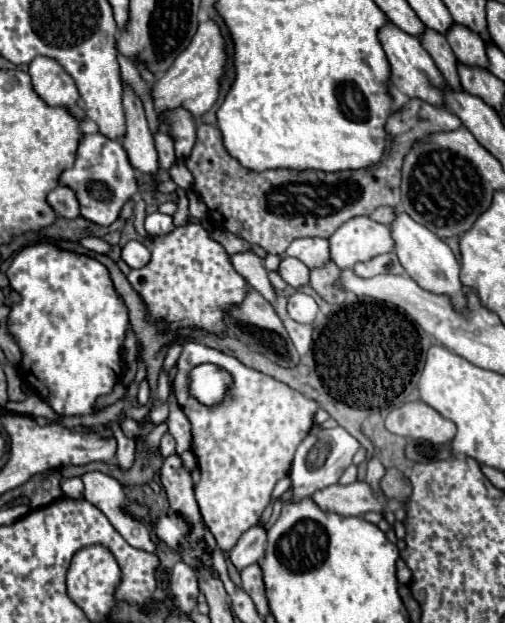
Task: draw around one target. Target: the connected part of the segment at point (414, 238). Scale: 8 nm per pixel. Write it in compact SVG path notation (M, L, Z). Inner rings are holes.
M397 209L395 221L389 227L393 233L393 241L395 241L395 253L401 261L401 265L405 267L407 275L413 277L413 281L417 281L417 285L421 285L421 289L449 297L449 301L453 301L453 309L465 309L465 293L463 293L463 285L459 281L459 263L457 263L453 251L449 249L449 245L443 243L427 227L415 223L407 213L403 213L399 209Z

